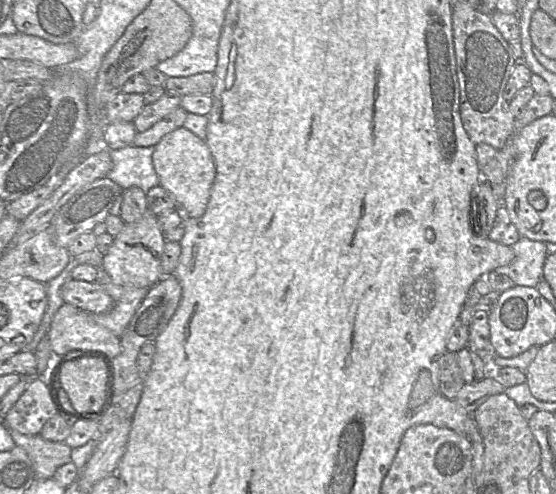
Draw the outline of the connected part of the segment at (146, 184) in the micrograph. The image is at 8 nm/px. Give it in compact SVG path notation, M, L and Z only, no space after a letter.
M131 144L109 150L112 169L106 177L118 184L122 190L135 186L146 193L159 184L152 161L154 148L155 146L138 147Z

